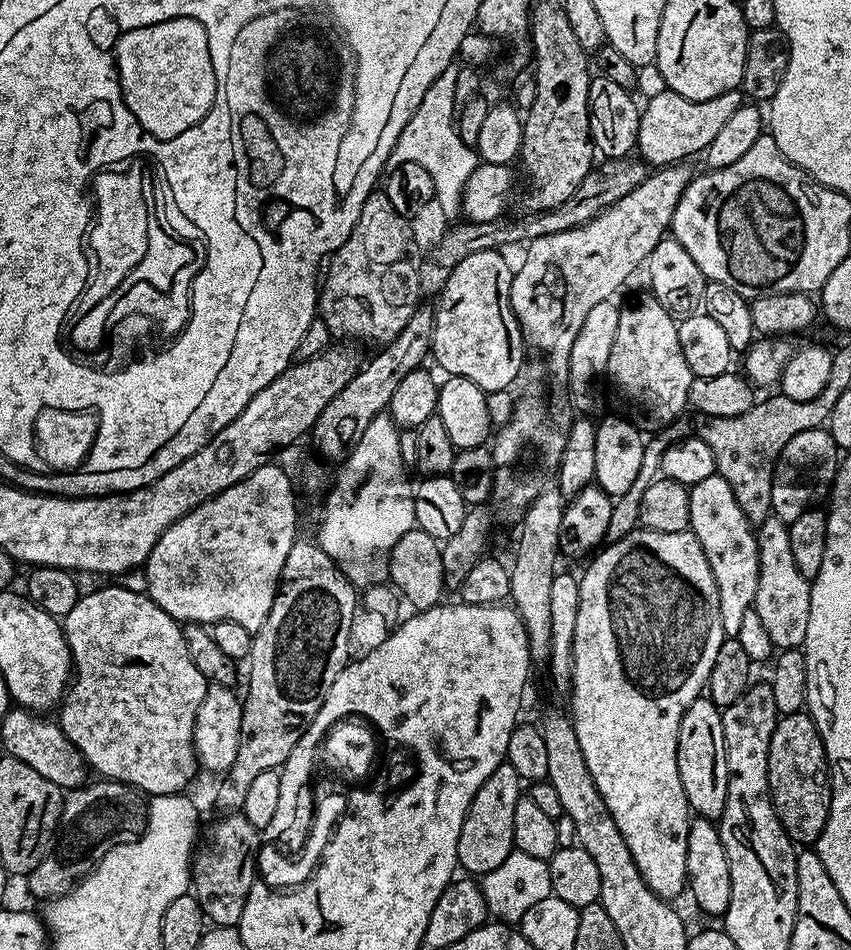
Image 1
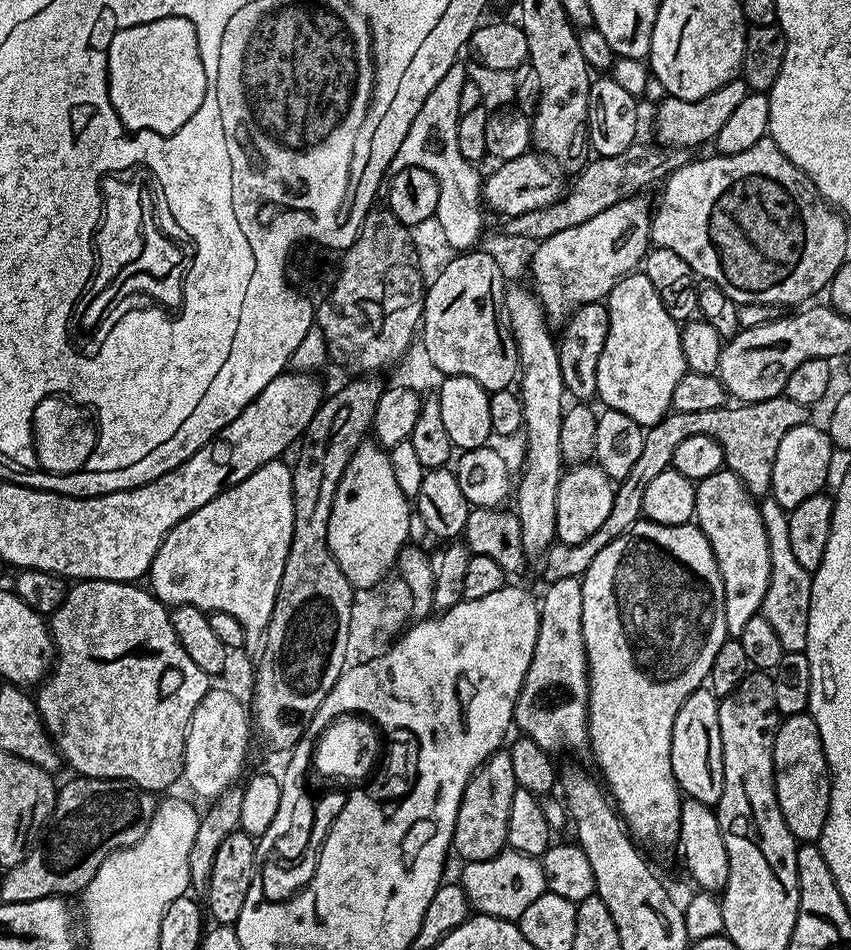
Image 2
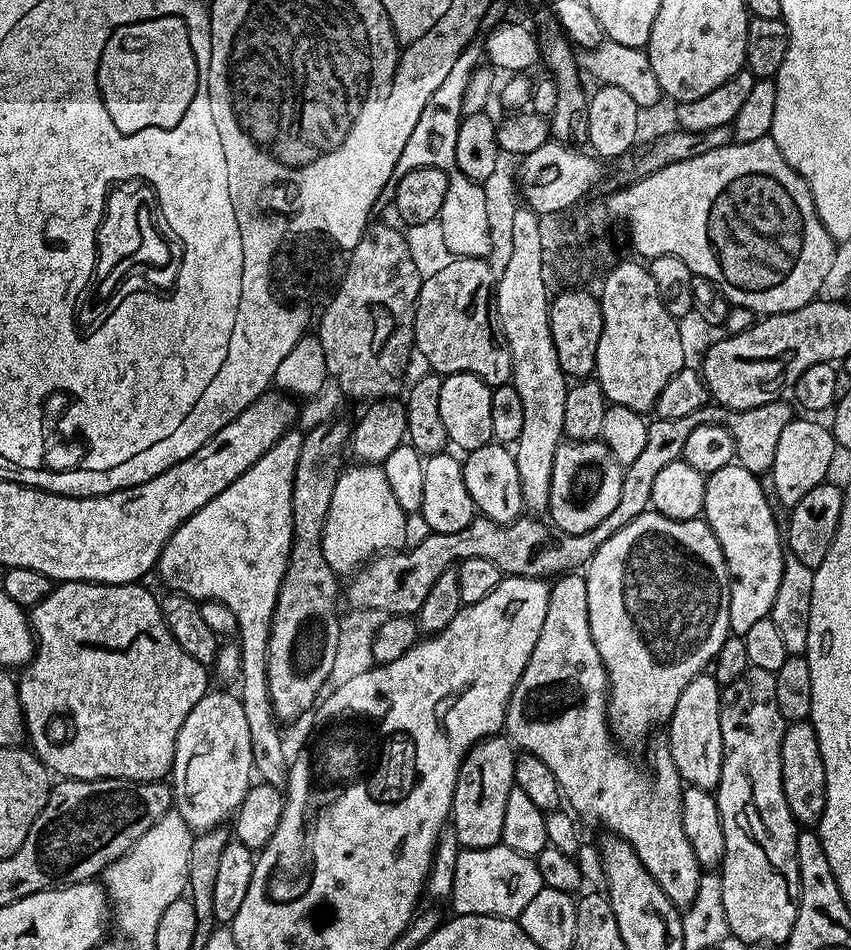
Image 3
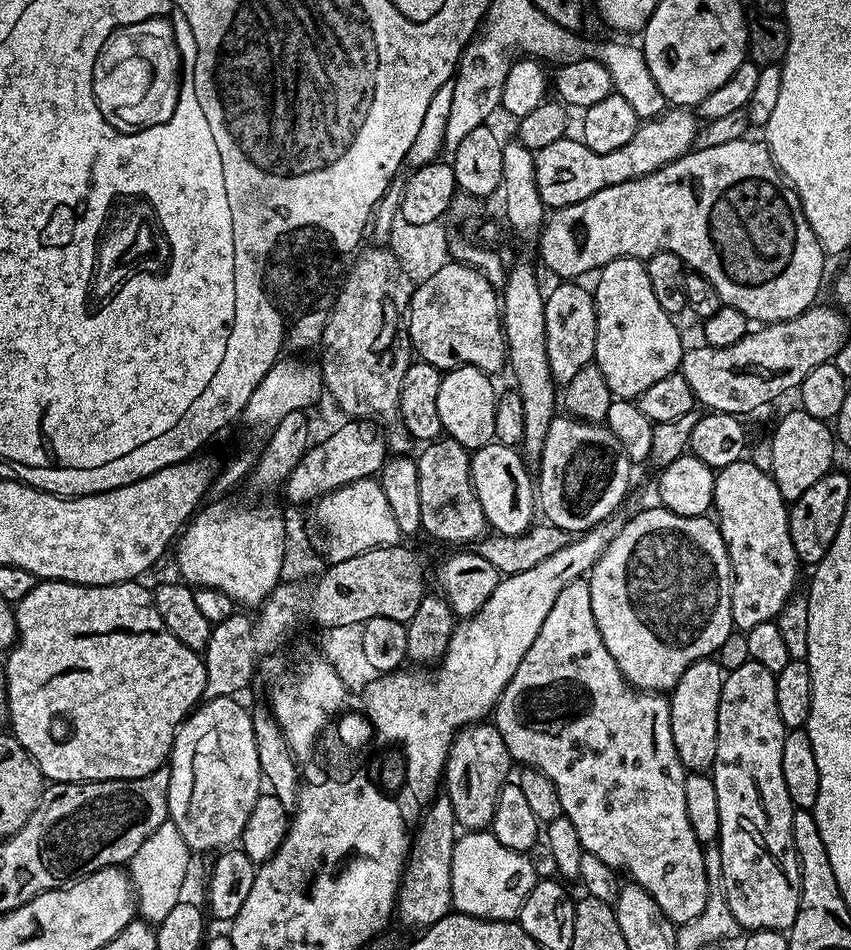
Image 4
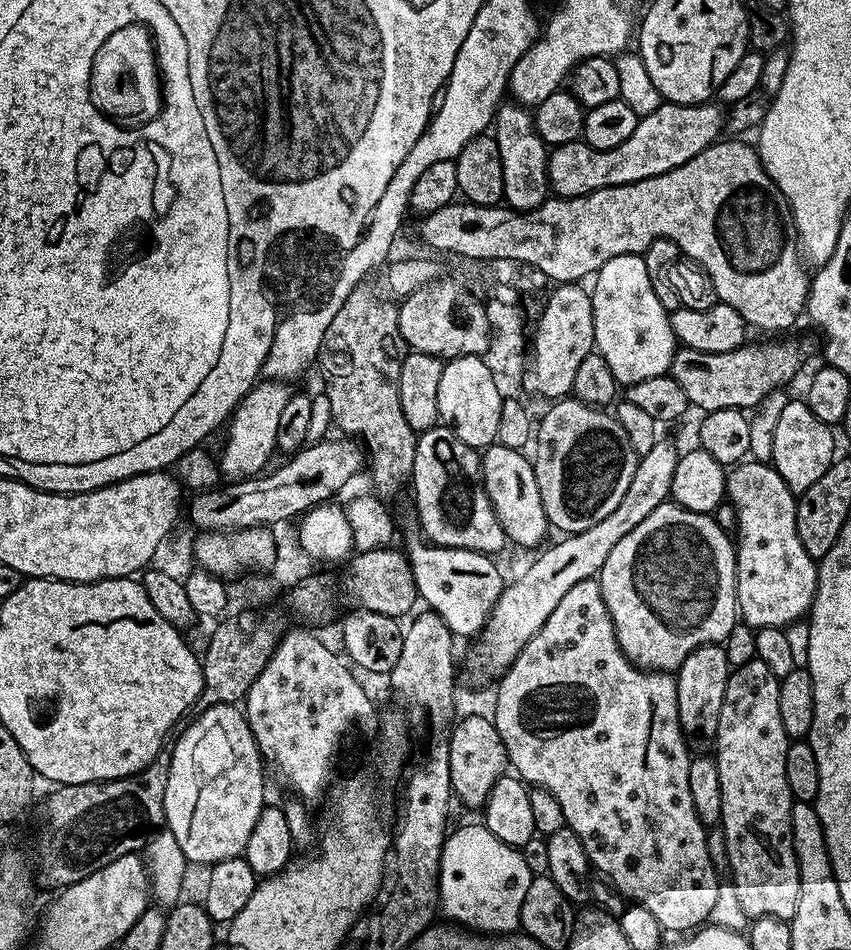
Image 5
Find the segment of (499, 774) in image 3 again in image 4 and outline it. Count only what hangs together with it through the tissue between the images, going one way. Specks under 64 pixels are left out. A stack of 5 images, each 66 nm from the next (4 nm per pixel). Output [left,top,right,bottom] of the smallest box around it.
[443,722,514,830]

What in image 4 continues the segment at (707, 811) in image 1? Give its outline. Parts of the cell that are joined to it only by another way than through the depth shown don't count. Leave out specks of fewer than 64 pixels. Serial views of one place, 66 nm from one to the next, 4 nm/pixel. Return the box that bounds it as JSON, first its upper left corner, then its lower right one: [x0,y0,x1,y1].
[668,658,725,772]

